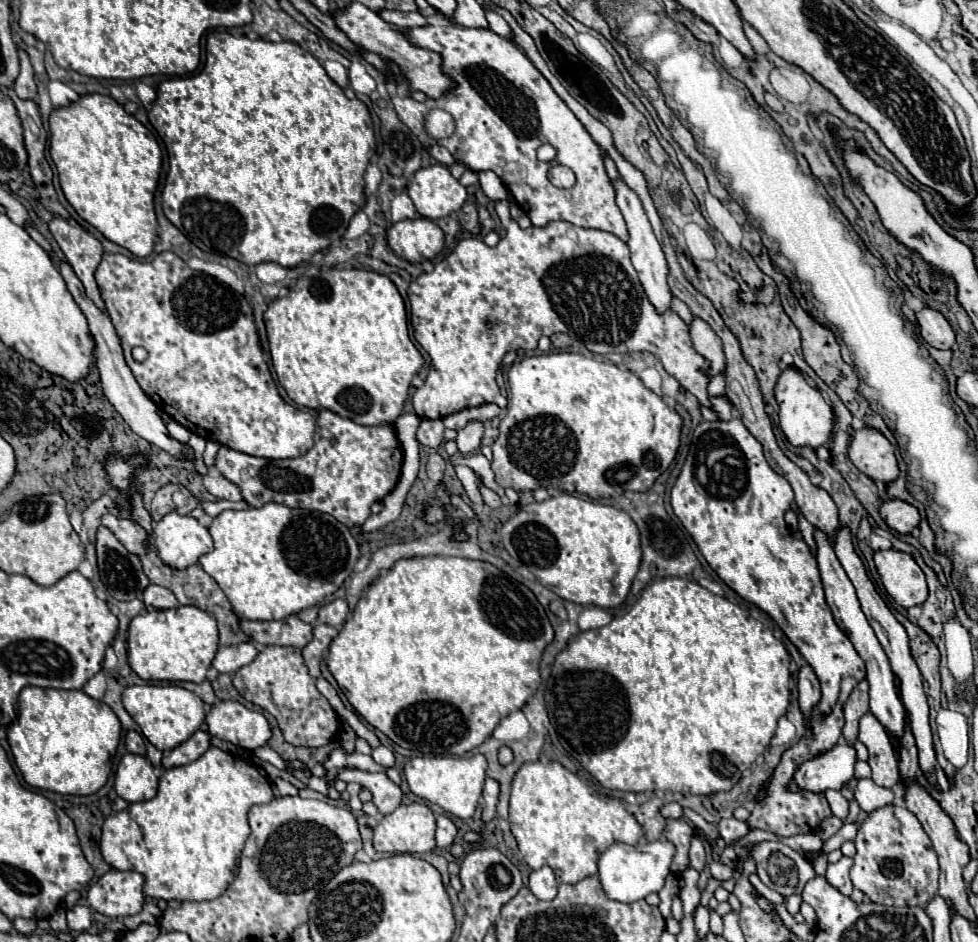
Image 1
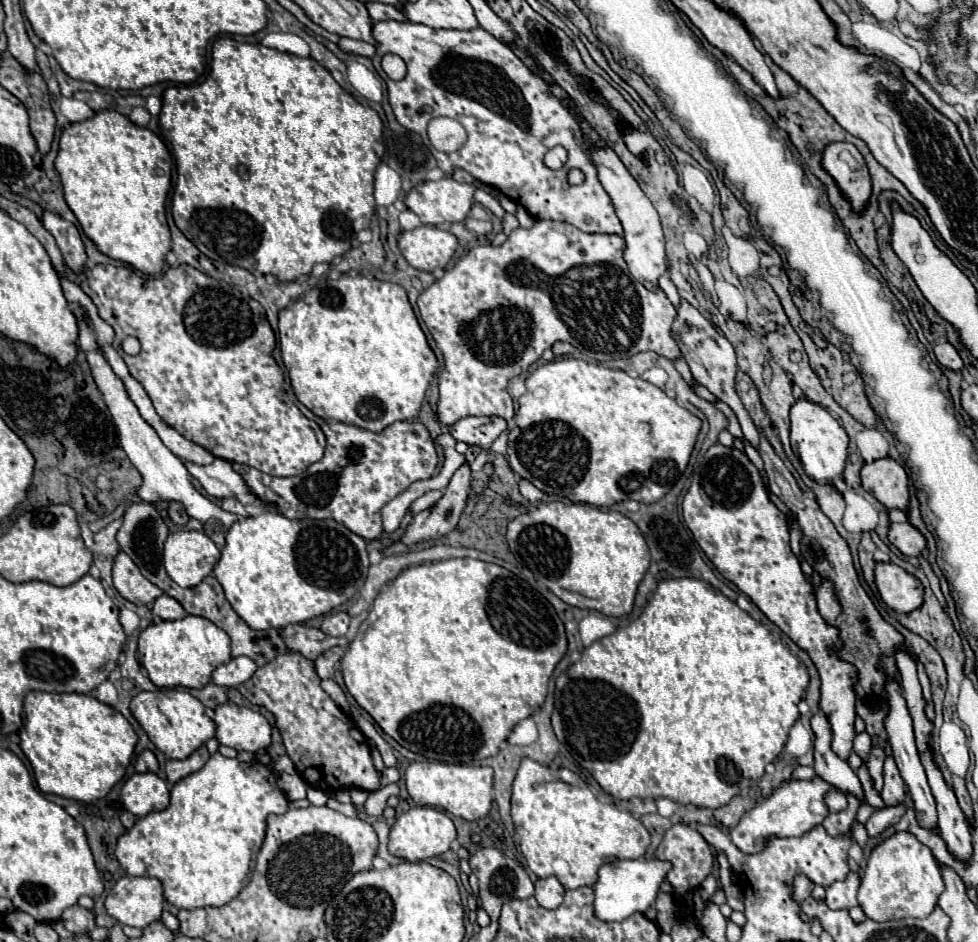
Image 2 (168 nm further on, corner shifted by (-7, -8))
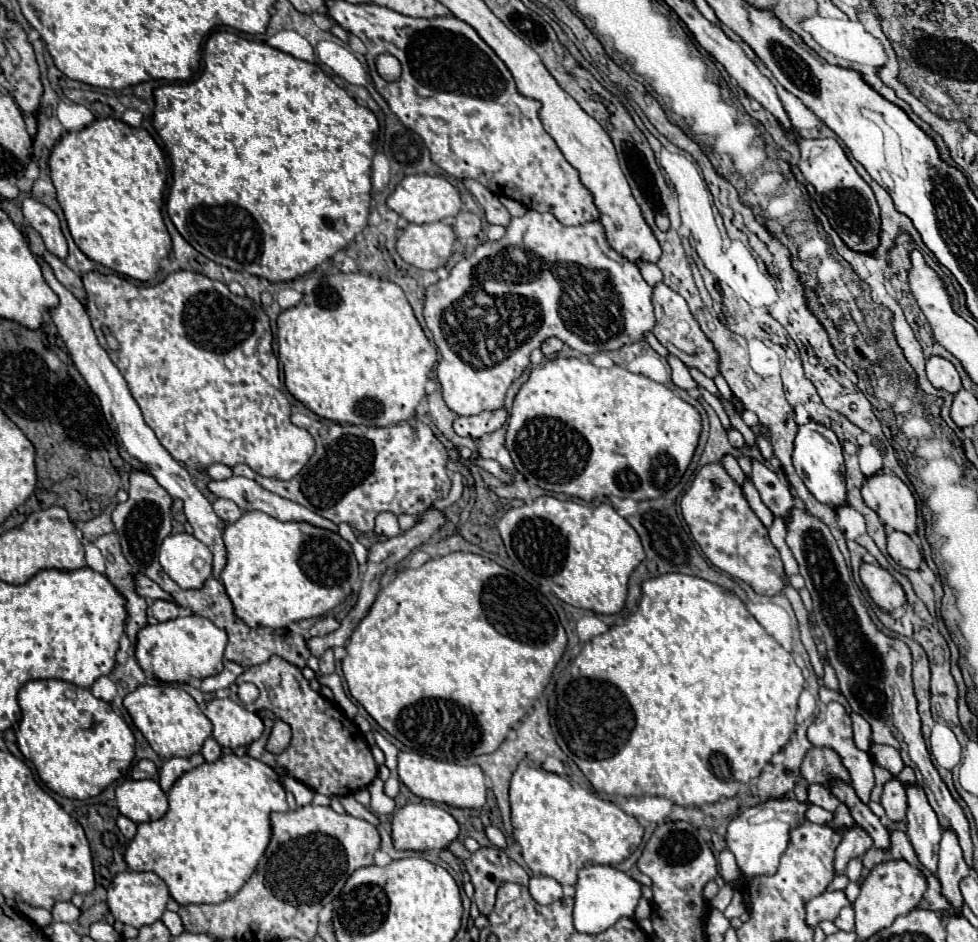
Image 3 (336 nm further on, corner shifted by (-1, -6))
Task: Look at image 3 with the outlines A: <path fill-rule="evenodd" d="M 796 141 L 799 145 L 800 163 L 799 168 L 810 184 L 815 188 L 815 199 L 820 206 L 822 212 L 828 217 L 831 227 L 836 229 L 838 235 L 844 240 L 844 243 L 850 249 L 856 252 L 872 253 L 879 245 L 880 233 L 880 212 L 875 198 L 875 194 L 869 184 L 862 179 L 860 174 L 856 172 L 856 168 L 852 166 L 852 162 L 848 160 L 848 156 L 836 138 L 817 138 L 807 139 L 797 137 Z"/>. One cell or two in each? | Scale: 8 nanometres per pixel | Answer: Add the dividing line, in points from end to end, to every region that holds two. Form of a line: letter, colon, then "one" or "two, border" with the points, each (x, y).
A: one

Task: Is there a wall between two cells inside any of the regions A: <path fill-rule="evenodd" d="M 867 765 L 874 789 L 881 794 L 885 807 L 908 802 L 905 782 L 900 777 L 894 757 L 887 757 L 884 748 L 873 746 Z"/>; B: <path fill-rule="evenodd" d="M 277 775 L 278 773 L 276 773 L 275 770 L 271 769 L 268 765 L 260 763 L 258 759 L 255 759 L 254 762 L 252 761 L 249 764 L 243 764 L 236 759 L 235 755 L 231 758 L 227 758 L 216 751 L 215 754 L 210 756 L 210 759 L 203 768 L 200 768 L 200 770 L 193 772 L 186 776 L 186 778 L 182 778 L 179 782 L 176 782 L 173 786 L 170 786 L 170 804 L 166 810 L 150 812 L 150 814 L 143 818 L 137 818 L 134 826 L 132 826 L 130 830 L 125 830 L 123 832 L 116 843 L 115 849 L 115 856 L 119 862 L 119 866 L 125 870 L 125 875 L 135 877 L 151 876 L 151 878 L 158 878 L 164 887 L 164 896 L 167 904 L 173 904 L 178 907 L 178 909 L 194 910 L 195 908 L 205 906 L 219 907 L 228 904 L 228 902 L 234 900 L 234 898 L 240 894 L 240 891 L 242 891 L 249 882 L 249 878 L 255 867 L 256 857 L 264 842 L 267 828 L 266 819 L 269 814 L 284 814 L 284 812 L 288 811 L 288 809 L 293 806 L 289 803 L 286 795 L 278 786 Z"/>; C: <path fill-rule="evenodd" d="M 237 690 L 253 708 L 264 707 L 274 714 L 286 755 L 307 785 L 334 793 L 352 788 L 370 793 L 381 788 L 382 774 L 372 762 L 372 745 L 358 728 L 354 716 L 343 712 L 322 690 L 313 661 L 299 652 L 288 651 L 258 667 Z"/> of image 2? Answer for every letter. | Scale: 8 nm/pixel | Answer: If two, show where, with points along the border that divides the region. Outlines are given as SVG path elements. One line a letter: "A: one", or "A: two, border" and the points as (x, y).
A: two, border (887, 757), (883, 761), (882, 766), (881, 793)
B: one
C: one

